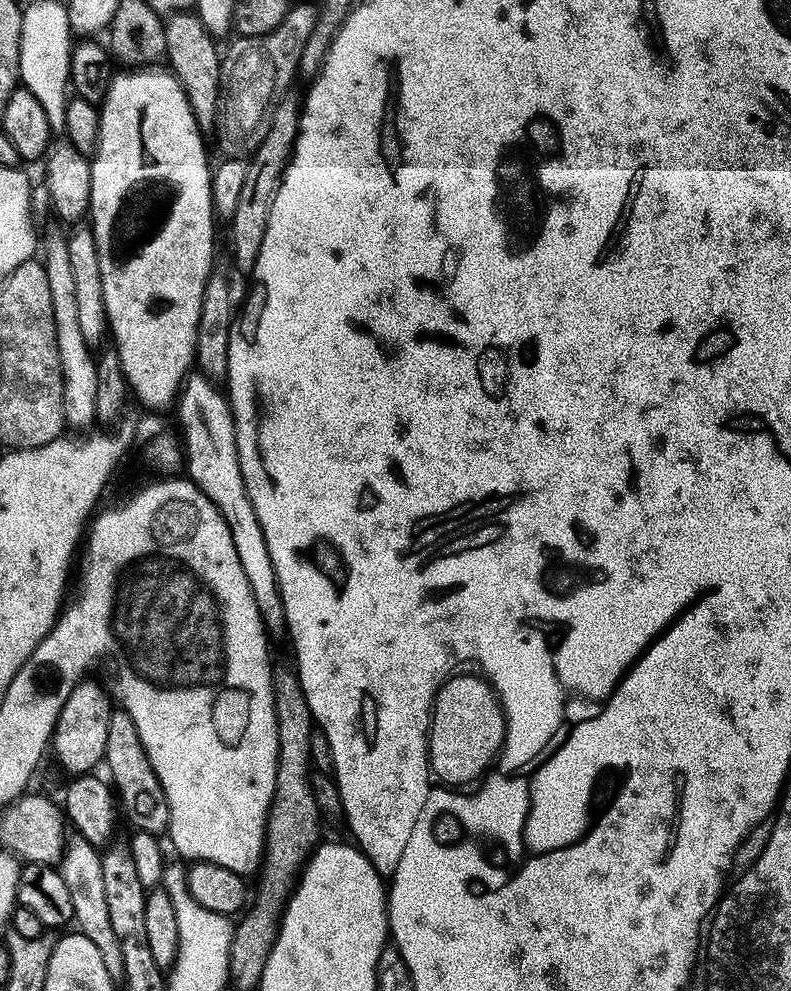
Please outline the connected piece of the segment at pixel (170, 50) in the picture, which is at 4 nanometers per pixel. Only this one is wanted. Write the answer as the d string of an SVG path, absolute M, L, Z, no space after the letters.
M195 11L171 13L164 20L166 30L166 64L190 102L190 110L198 122L201 133L208 134L215 129L218 102L220 101L221 49L216 49L217 41L206 30Z

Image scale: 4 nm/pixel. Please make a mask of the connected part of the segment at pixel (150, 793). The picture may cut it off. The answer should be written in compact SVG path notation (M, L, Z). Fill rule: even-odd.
M122 710L113 711L108 723L103 763L108 764L107 775L118 797L118 808L123 819L125 816L137 832L163 837L170 822L168 799L162 790L162 782L158 782L158 774L154 774L154 766L150 766L150 758L146 758L146 750L142 746L142 738L138 738L134 720Z

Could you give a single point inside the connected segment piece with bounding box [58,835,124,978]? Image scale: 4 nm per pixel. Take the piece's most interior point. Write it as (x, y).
(81, 866)

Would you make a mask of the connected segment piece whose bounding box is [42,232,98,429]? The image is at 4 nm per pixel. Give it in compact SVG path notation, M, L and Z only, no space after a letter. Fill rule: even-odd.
M52 232L42 240L42 263L46 278L50 282L50 298L54 302L54 324L58 334L58 358L62 362L64 379L64 423L71 428L91 429L97 423L96 407L98 406L98 374L96 373L97 357L89 348L82 330L78 327L78 301L74 299L74 274L70 267L70 250L68 236L65 233Z

